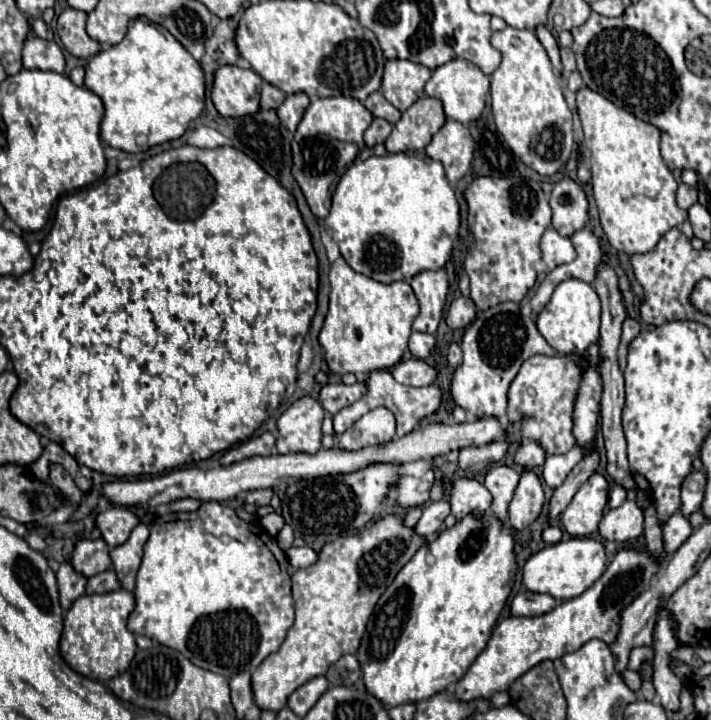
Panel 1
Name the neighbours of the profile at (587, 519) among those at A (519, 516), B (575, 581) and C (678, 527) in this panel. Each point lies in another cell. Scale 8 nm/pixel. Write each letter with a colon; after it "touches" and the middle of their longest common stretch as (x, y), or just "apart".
A: apart
B: touches (583, 536)
C: apart

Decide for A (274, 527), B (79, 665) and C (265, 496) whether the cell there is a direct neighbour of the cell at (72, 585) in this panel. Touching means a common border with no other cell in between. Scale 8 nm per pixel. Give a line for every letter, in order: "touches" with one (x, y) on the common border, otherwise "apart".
A: apart
B: touches (74, 601)
C: apart

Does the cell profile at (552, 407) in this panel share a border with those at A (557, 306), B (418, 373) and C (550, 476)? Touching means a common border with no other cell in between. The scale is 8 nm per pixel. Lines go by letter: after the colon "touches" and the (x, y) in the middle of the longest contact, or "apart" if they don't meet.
A: touches (570, 354)
B: apart
C: touches (561, 453)

